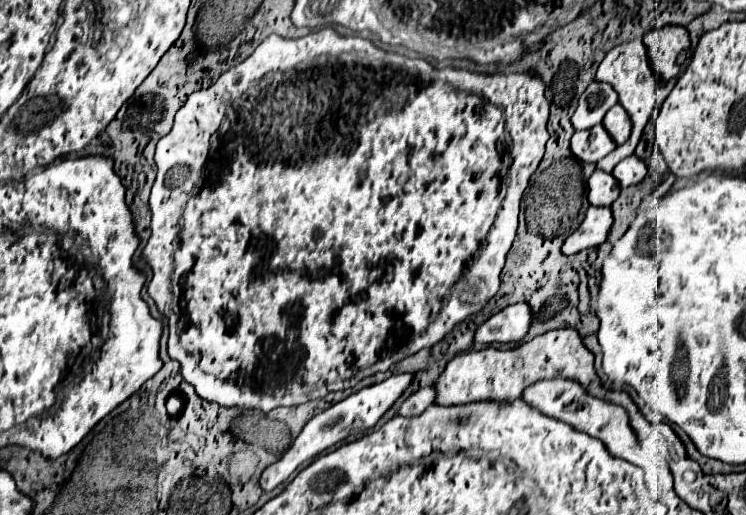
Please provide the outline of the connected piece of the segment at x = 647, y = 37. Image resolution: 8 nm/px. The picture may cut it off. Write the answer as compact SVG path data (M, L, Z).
M667 25L653 29L643 35L643 43L647 47L655 73L659 73L663 81L669 81L671 77L677 77L685 71L685 61L689 61L691 57L691 43L685 27Z

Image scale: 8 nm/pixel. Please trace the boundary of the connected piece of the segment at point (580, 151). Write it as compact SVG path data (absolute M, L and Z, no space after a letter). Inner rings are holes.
M595 125L585 131L575 131L575 135L571 137L571 151L581 161L597 163L611 149L615 149L615 143L611 141L611 137L603 125Z

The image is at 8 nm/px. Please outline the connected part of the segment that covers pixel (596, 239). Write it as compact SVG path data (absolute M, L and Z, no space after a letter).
M589 207L583 223L579 225L579 229L573 235L567 237L561 251L565 255L573 255L583 249L601 245L609 237L611 225L613 225L613 215L611 215L609 207Z

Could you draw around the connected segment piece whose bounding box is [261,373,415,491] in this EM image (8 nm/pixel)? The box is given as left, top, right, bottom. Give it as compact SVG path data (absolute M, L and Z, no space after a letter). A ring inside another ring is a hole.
M415 373L393 375L393 377L389 377L389 379L385 379L385 381L377 383L377 385L369 385L369 387L357 391L355 395L351 395L351 397L347 397L347 399L335 403L335 405L329 407L327 411L315 415L315 417L303 427L303 431L299 433L299 437L297 437L297 439L293 441L293 445L285 451L285 455L283 455L277 463L269 465L269 467L263 471L263 475L261 475L261 489L263 489L263 491L273 491L279 483L285 483L285 481L289 479L289 475L291 475L301 463L305 463L305 461L317 457L319 453L323 453L323 451L327 451L327 449L331 449L335 443L347 439L347 437L353 435L353 433L361 433L361 431L373 429L373 427L377 425L377 421L391 409L391 405L403 395L403 391L413 383L413 379L415 379Z

